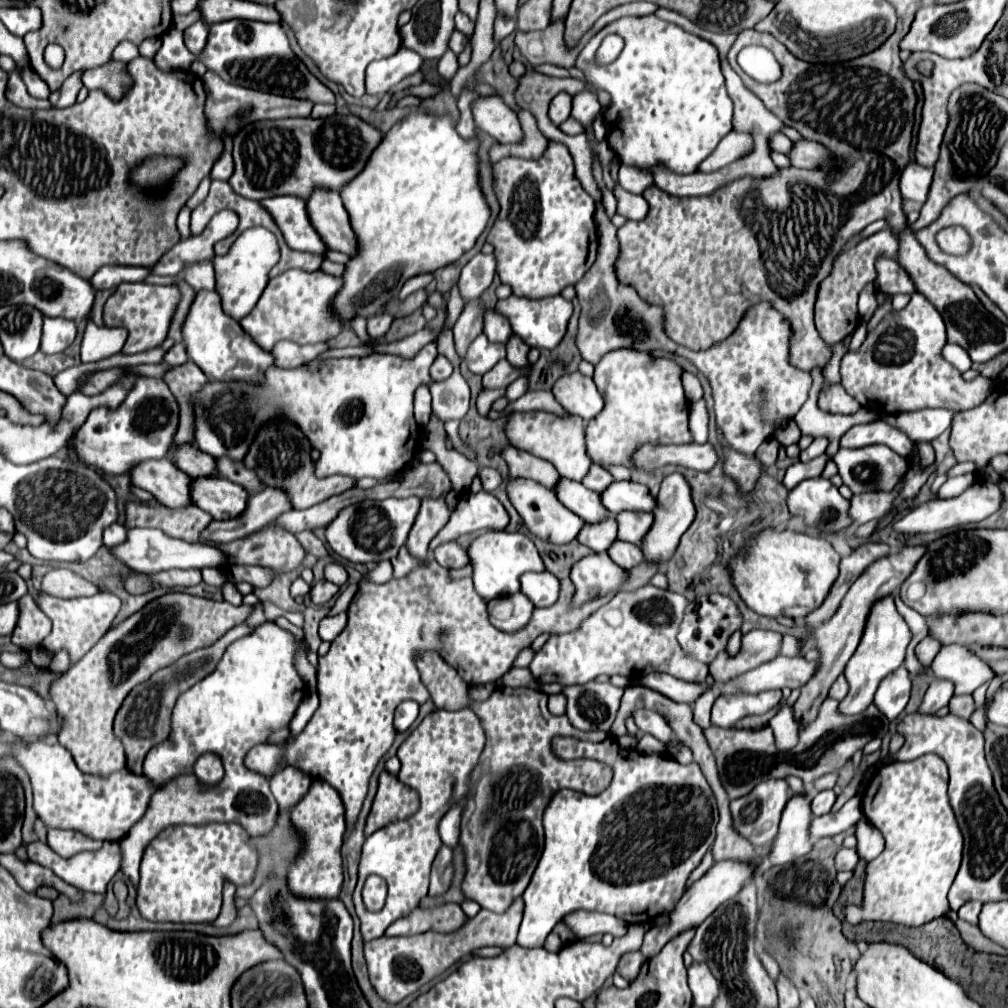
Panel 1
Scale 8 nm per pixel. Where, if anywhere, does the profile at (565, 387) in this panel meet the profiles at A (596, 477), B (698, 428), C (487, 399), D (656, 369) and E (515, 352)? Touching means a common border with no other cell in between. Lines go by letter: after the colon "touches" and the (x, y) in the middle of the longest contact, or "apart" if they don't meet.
A: apart
B: apart
C: apart
D: touches (601, 395)
E: apart

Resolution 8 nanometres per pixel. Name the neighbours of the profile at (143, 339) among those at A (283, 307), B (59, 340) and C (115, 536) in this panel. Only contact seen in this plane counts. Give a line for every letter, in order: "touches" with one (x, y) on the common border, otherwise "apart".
A: apart
B: apart
C: apart

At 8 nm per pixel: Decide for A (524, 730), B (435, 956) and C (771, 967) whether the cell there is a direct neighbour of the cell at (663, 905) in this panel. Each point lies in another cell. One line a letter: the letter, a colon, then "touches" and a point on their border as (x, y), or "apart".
A: touches (568, 788)
B: touches (521, 919)
C: apart

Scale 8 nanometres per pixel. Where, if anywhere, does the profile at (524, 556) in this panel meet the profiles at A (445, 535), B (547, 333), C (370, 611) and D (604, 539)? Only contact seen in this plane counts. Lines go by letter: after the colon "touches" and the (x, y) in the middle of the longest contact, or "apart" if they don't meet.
A: touches (497, 530)
B: apart
C: touches (477, 591)
D: apart

